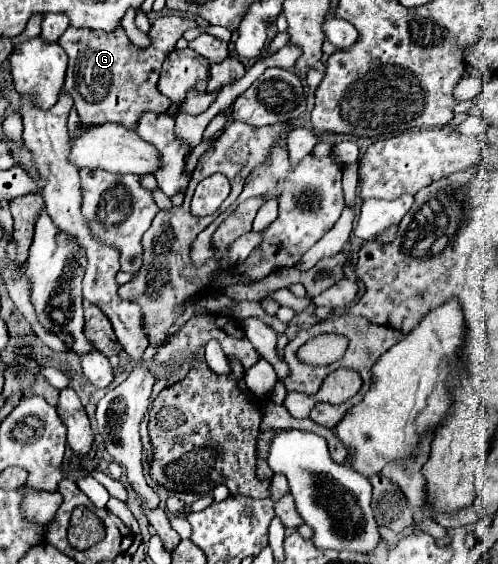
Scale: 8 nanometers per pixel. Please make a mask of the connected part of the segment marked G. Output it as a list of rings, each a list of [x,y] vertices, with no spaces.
[[[158,16],[150,28],[152,46],[146,50],[136,48],[124,28],[118,28],[114,34],[106,34],[102,30],[88,28],[68,28],[58,44],[68,54],[68,72],[64,82],[64,92],[72,96],[74,110],[78,112],[82,124],[106,124],[114,122],[134,130],[138,124],[138,114],[142,110],[166,112],[170,108],[170,100],[162,96],[156,88],[160,78],[162,62],[166,54],[174,50],[178,38],[190,28],[196,28],[194,20],[186,20],[180,16]]]

